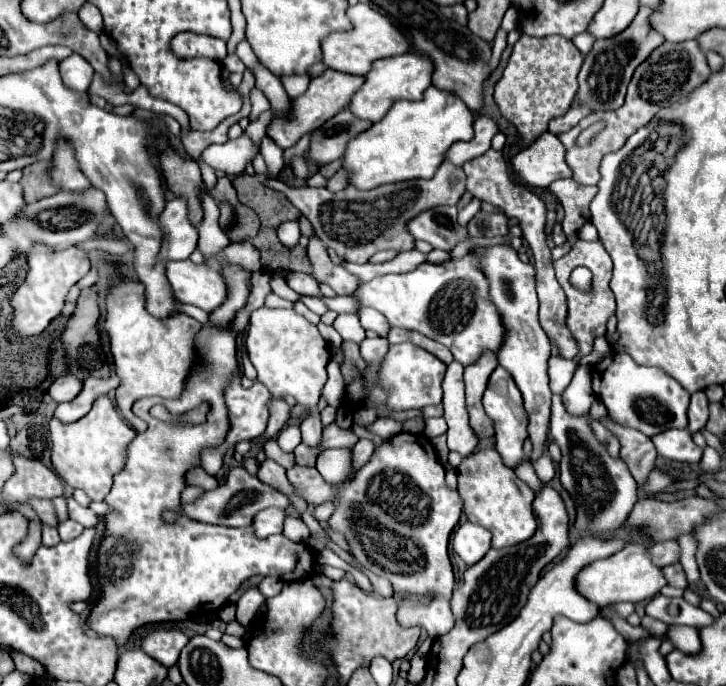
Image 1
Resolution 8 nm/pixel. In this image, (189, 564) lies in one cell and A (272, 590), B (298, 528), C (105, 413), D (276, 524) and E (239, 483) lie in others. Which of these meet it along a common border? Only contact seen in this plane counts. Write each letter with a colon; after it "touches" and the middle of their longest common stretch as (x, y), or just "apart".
A: touches (275, 576)
B: touches (293, 540)
C: touches (121, 469)
D: touches (266, 536)
E: touches (197, 520)

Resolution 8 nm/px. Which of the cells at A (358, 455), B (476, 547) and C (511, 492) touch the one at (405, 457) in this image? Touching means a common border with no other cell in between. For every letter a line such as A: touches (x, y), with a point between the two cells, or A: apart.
A: touches (365, 463)
B: touches (453, 531)
C: touches (462, 501)

